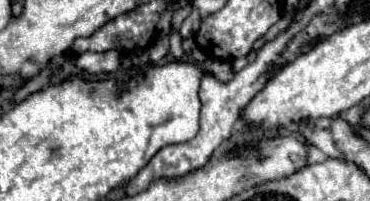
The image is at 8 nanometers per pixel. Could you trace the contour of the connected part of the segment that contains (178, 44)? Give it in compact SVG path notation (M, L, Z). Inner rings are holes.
M172 29L168 37L170 37L170 55L172 55L174 59L182 59L182 55L184 55L184 49L182 49L182 37L178 35L176 29Z

